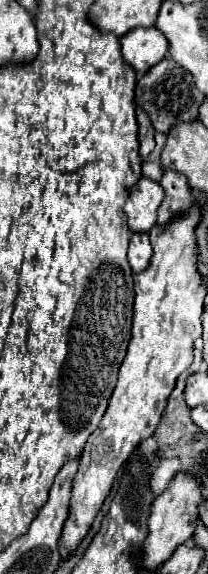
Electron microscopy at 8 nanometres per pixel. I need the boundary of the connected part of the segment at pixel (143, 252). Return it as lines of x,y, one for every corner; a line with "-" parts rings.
133,234
129,240
129,252
127,252
127,260
133,272
141,272
149,266
151,260
151,242
149,242
149,234

